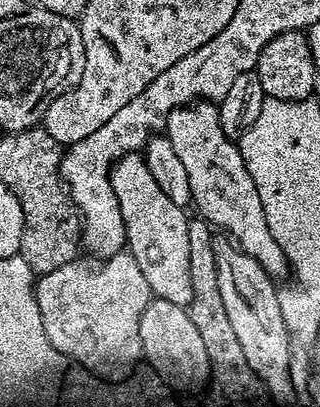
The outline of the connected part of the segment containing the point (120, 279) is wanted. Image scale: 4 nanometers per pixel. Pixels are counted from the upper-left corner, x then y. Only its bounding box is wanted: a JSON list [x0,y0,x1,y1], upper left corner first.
[35,250,153,378]

